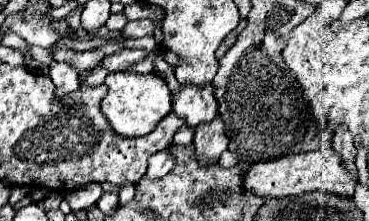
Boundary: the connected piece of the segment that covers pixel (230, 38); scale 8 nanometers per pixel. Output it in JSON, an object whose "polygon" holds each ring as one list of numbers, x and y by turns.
{"polygon":[[241,19,241,21,239,21,239,25,237,25,237,29,233,29,233,31,231,31,223,41,221,41,221,45,219,45,219,49,217,49,217,57,223,57,223,55,225,55,225,51,235,43,237,35,243,31,243,27,245,27,245,25,247,25,247,21,245,21,245,19]]}

